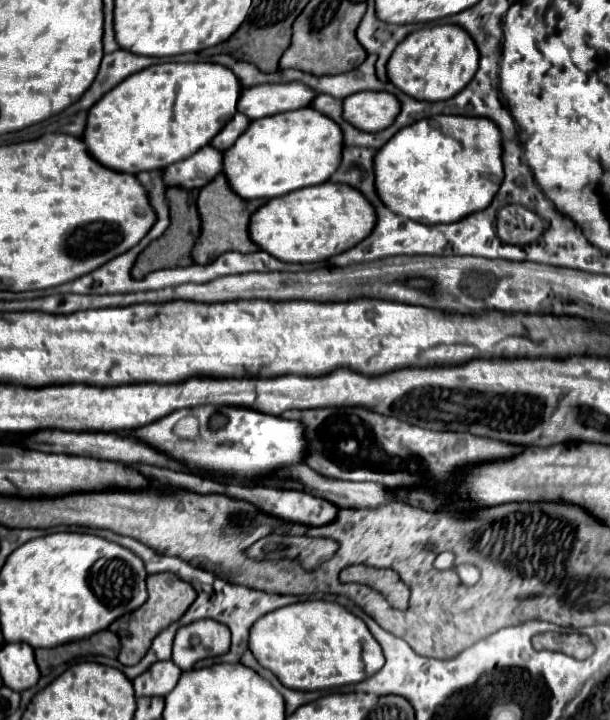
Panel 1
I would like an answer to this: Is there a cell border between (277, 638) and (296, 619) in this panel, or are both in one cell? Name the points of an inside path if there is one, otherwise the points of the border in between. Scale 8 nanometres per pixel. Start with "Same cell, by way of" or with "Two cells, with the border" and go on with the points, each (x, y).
Same cell, by way of (292, 635)

